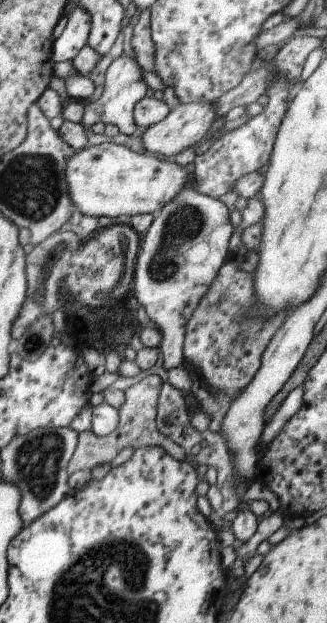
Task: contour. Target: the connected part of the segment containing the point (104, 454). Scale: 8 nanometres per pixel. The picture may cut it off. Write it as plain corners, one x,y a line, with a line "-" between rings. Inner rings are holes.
151,374
124,390
126,400
119,409
120,420
117,427
106,436
85,435
81,433
81,435
78,436
74,454
68,463
69,475
80,469
89,471
89,469
92,470
94,467
97,467
97,465
112,463
112,459
115,459
115,456
125,448
136,450
142,447
159,446
176,460
188,459
185,451
183,451
183,448
178,443
175,443
171,438
165,437
157,429
156,409
161,388
162,379
157,374

